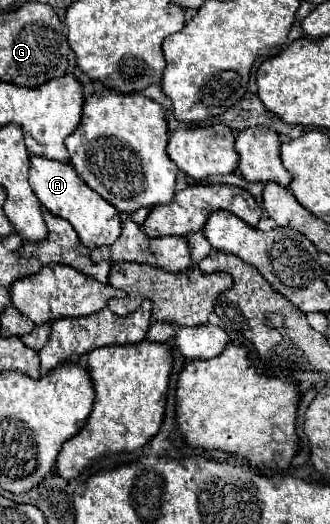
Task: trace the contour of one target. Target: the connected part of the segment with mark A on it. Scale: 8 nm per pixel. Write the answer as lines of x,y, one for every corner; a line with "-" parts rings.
30,156
30,186
46,210
66,218
74,226
84,246
98,248
118,240
122,226
118,210
104,198
100,198
98,192
88,188
86,182
76,174
76,170
70,164
50,160
44,156

